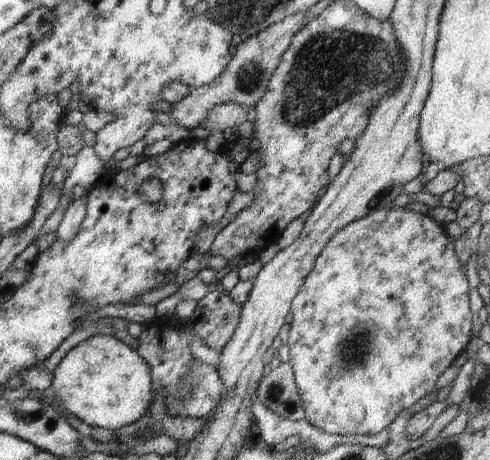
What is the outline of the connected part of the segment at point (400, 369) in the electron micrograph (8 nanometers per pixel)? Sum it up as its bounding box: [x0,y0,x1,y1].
[287,207,472,436]

